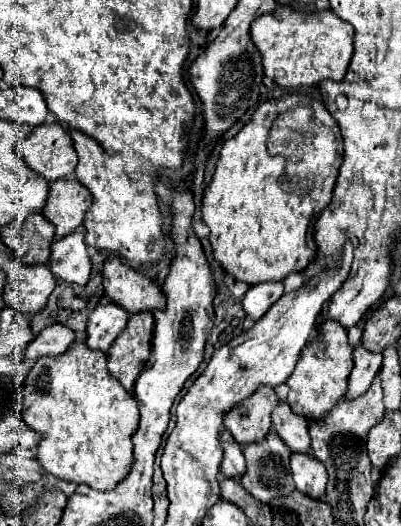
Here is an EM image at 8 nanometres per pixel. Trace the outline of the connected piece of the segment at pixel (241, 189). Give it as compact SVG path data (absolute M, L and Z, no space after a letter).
M285 93L283 97L261 103L247 125L235 135L235 139L225 141L221 147L215 175L203 195L201 213L203 221L211 229L209 241L213 245L215 259L235 279L251 285L241 303L245 313L253 319L263 317L269 307L285 293L283 283L263 281L283 281L289 273L303 273L311 263L315 255L311 229L317 221L319 211L331 201L331 193L341 167L339 153L331 173L321 181L313 181L313 185L307 185L303 189L283 189L281 179L285 175L285 157L271 157L267 151L267 141L277 115L299 103L311 105L321 121L333 121L325 105L307 95Z

